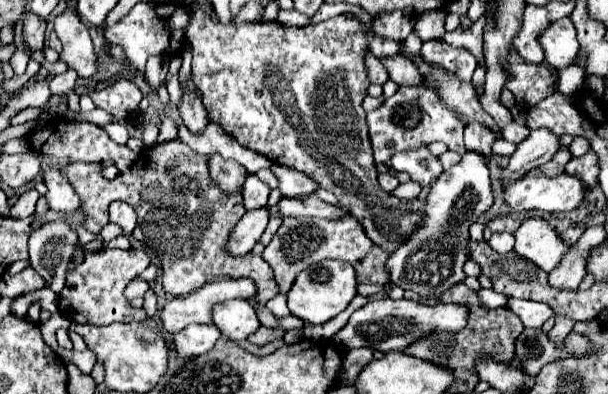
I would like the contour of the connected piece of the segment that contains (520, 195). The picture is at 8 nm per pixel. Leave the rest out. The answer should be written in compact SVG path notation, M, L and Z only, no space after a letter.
M565 173L557 175L555 179L547 179L545 175L525 175L523 179L505 187L503 199L515 213L561 213L579 207L579 203L585 199L585 187L579 183L579 179L573 179Z

